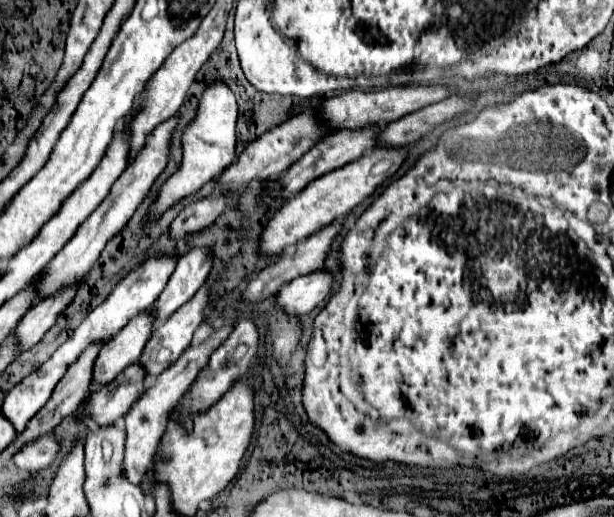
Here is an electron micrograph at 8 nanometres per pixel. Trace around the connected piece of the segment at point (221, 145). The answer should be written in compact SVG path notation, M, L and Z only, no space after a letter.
M214 83L214 85L210 85L204 91L204 95L200 99L200 107L198 107L198 117L186 127L184 137L182 137L182 145L184 145L182 165L164 183L164 187L162 187L162 191L158 195L158 201L150 209L150 215L152 217L162 215L176 201L180 201L182 197L198 191L204 183L216 179L234 161L236 115L238 115L236 99L234 99L234 95L230 93L230 89L224 83Z

